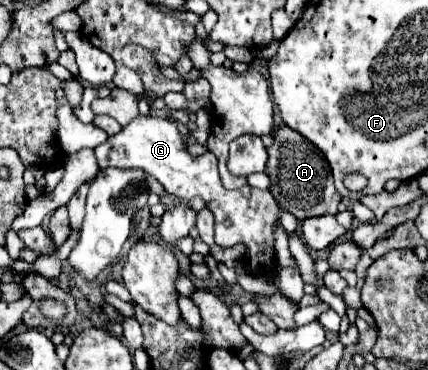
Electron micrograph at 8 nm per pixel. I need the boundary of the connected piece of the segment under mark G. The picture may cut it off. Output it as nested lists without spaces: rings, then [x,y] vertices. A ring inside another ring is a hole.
[[[136,117],[130,125],[122,127],[120,133],[108,137],[102,145],[94,149],[100,169],[118,167],[118,169],[142,169],[152,175],[168,193],[180,199],[200,197],[214,215],[214,239],[220,247],[244,245],[244,267],[250,269],[250,275],[270,275],[276,267],[274,253],[274,225],[280,219],[280,209],[266,189],[254,189],[244,185],[242,189],[228,191],[224,189],[218,175],[218,159],[206,151],[204,155],[192,157],[184,145],[180,131],[176,131],[174,121],[164,117]]]

